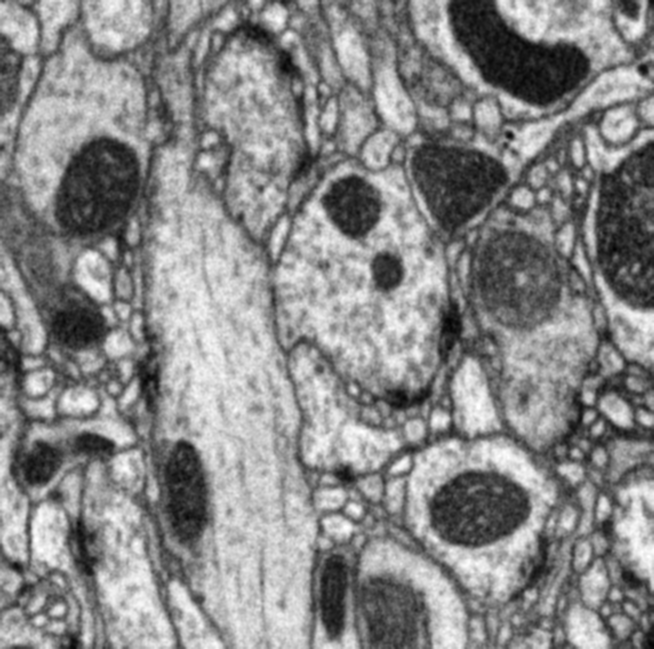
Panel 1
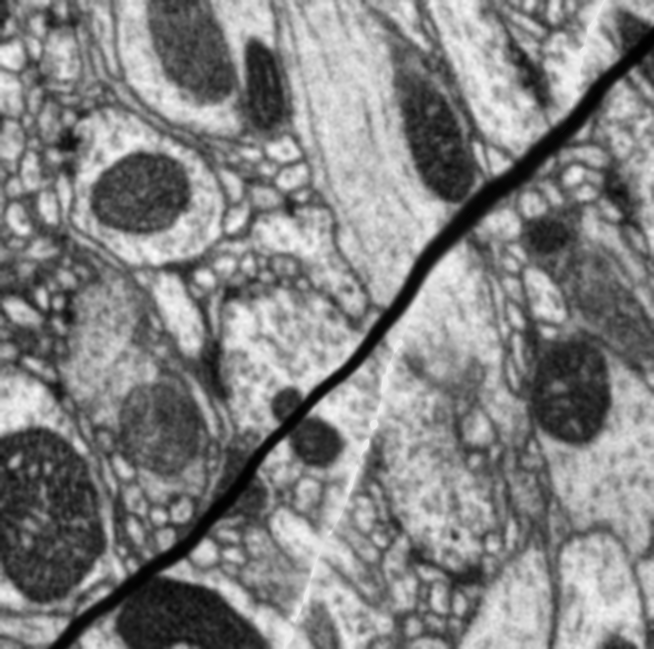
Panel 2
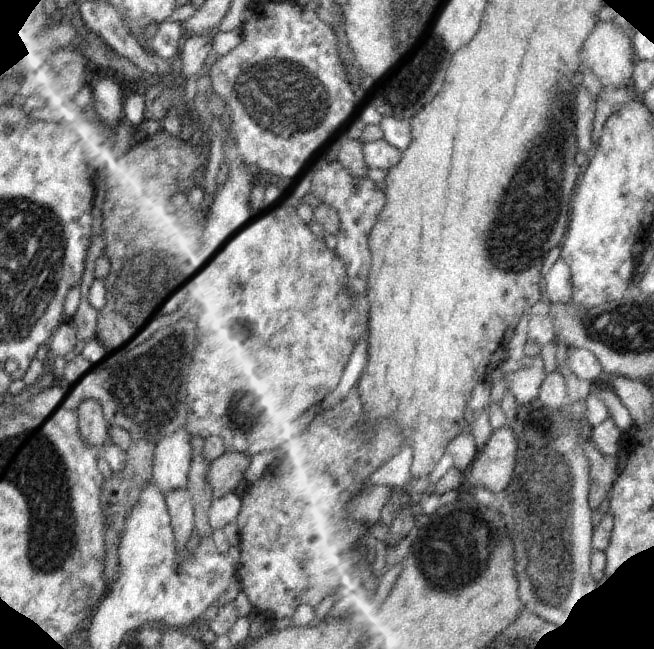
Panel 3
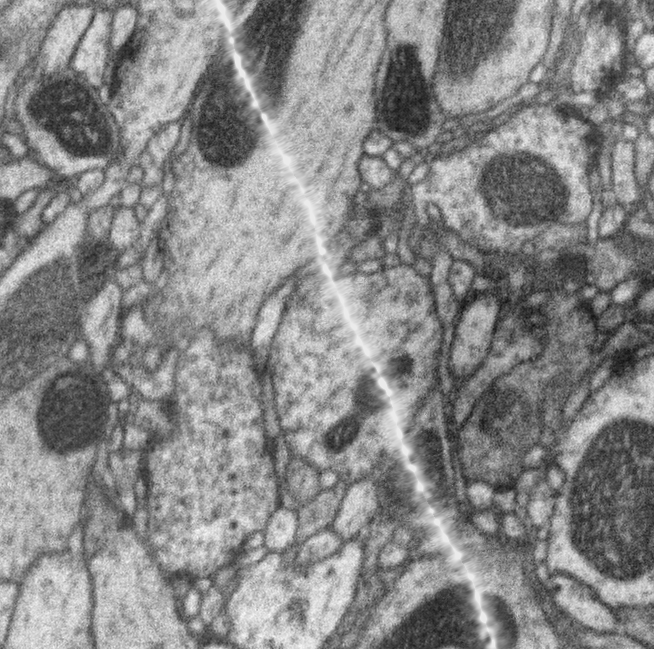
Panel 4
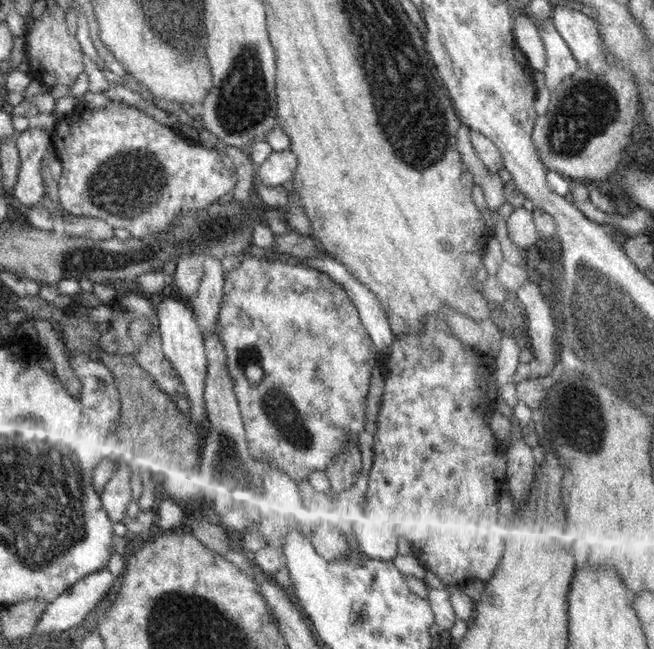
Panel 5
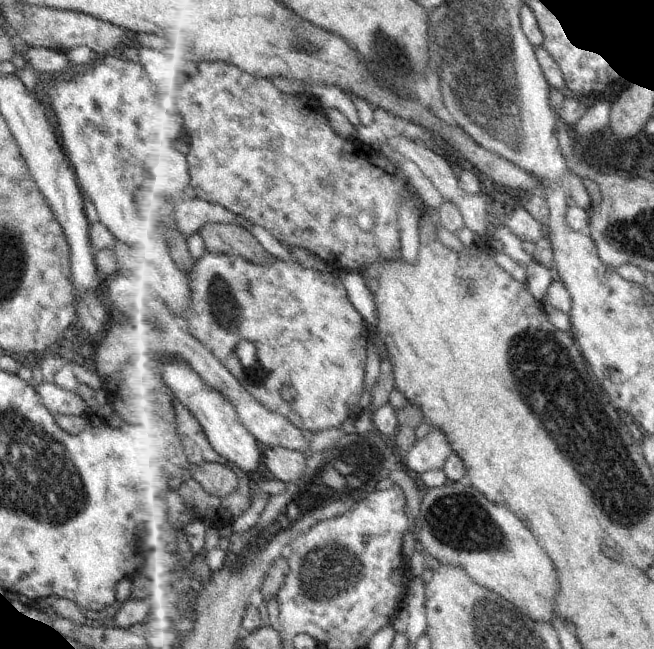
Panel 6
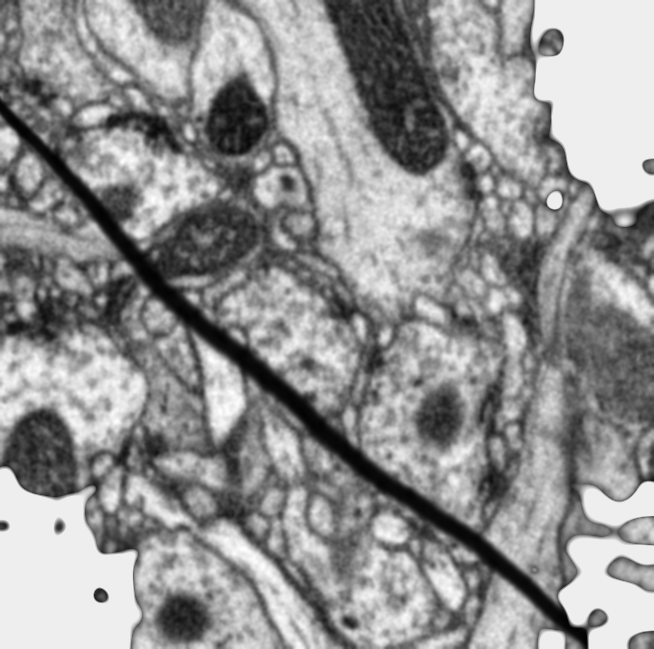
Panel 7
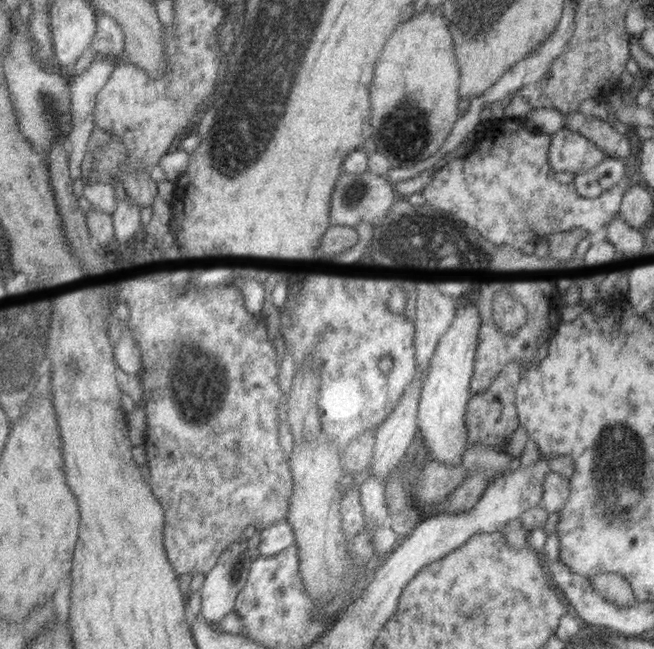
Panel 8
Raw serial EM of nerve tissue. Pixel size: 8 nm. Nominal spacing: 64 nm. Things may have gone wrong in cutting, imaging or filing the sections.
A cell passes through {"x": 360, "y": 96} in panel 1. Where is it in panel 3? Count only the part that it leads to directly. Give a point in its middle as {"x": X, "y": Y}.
{"x": 224, "y": 475}

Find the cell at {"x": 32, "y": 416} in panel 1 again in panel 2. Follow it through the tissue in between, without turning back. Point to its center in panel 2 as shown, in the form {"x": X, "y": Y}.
{"x": 595, "y": 156}

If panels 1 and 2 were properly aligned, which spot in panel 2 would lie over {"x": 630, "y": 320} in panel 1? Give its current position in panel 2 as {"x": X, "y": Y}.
{"x": 39, "y": 413}

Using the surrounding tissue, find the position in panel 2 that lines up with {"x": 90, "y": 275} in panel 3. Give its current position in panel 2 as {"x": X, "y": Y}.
{"x": 107, "y": 455}

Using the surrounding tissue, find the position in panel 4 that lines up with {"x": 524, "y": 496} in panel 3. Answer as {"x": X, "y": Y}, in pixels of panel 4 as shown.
{"x": 53, "y": 323}

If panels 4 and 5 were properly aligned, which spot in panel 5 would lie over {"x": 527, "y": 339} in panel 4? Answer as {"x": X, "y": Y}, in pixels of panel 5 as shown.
{"x": 124, "y": 332}

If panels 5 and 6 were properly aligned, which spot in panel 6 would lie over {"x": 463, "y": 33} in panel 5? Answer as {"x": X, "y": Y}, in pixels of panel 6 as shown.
{"x": 645, "y": 380}

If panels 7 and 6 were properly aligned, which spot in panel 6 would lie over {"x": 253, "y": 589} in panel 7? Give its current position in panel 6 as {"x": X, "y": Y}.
{"x": 57, "y": 230}

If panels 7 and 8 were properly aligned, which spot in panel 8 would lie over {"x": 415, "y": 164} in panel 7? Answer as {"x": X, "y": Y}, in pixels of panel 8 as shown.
{"x": 232, "y": 173}

